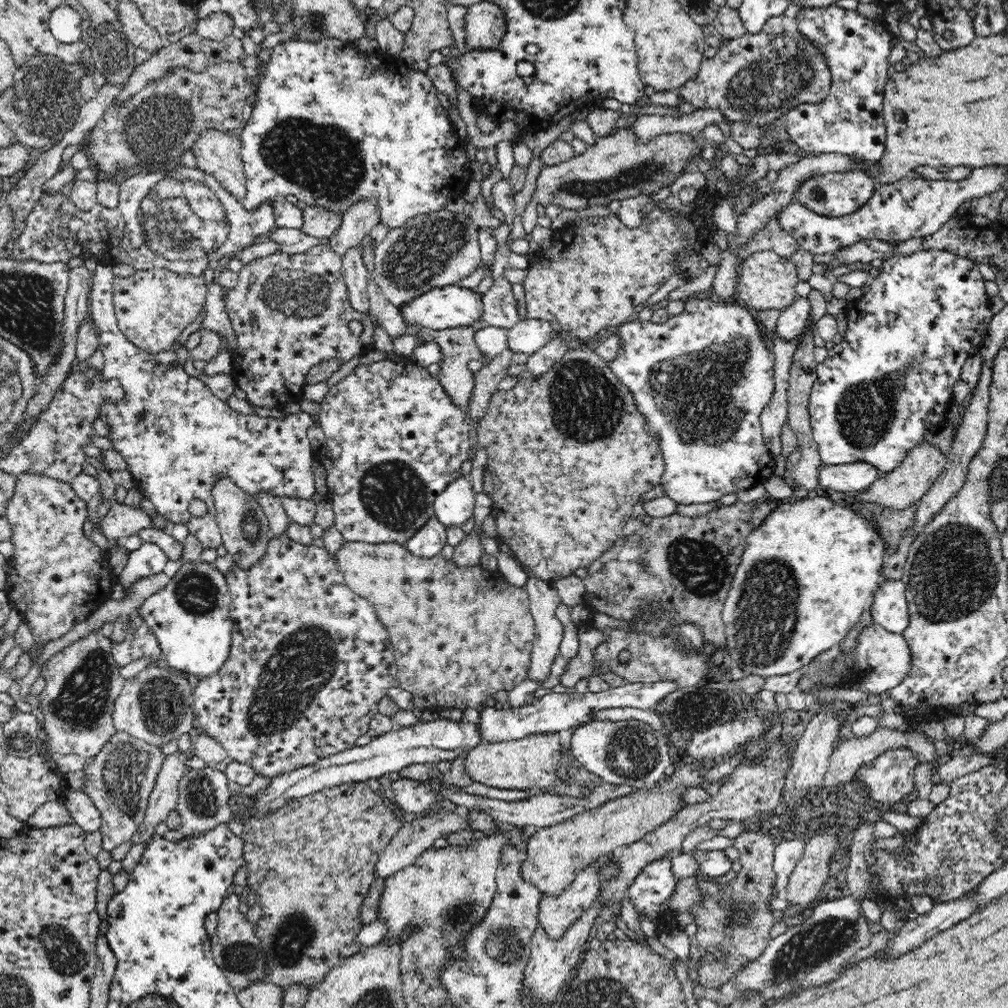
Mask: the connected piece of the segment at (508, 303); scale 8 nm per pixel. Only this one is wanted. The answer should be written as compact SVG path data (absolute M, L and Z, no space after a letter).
M504 277L483 294L482 320L490 326L511 329L519 320L511 283Z

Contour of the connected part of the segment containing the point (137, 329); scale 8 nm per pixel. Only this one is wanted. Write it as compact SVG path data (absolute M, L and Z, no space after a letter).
M166 268L136 269L136 272L132 276L128 276L128 278L115 276L113 279L113 303L118 328L130 343L136 345L138 349L146 351L146 353L155 356L163 350L174 350L173 345L182 334L182 331L188 328L204 311L207 290L208 285L204 274L199 276L190 275L188 272L182 274Z

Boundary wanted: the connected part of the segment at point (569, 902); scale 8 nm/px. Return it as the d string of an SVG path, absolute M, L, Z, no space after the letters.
M598 864L587 866L560 896L541 895L538 926L552 940L558 940L597 901L600 889Z

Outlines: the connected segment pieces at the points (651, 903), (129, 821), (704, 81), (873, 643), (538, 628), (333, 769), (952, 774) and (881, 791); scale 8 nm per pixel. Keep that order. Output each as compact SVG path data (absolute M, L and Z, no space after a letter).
M670 853L666 855L664 858L660 860L655 860L645 866L642 869L642 872L634 879L634 882L628 886L628 894L630 897L630 901L634 904L635 909L638 913L645 914L649 916L657 923L656 920L658 916L665 916L666 920L671 921L672 916L670 913L664 911L662 909L663 903L667 902L672 896L672 892L674 892L674 888L676 888L676 877L672 875L672 864L670 863L670 858L672 858L673 854Z
M118 731L104 745L104 750L96 754L94 762L84 769L88 778L80 789L92 799L100 811L102 824L99 831L104 850L111 852L113 848L131 840L131 836L138 830L144 820L149 796L164 760L165 756L157 746Z
M764 30L725 41L712 58L704 58L698 74L678 86L678 103L691 104L694 109L716 109L730 126L731 137L743 149L761 150L763 135L775 120L801 104L818 104L828 95L832 82L831 68L816 42L810 42L799 30L794 36L768 34Z
M873 624L862 630L858 648L852 656L845 657L838 652L838 648L834 648L802 667L800 670L803 671L803 678L798 684L798 690L814 694L816 707L822 702L834 700L850 709L867 703L866 695L881 695L900 686L908 678L912 660L910 644L906 643L903 634L892 633Z
M536 577L527 579L525 589L529 594L529 607L535 620L534 646L530 657L527 679L536 683L542 683L550 678L551 666L556 657L560 655L560 646L564 638L565 629L556 617L556 606L561 600L558 591L553 587L552 582L543 581Z
M438 719L418 722L414 726L392 728L384 734L372 738L369 744L354 745L352 748L338 752L338 754L322 758L310 766L302 766L288 771L286 774L278 774L278 776L270 778L266 788L260 790L246 806L242 806L234 814L234 822L240 822L243 826L252 817L258 819L271 815L288 801L344 783L364 782L369 778L379 779L380 776L386 776L390 772L399 772L410 764L451 762L479 743L482 743L482 737L478 735L478 725L467 720Z
M975 753L971 756L956 756L951 757L944 764L933 771L938 774L940 784L950 784L954 779L960 776L966 776L970 772L980 770L993 763L993 759L984 753Z
M898 749L884 752L874 761L855 768L858 780L868 793L864 797L867 804L882 802L894 806L915 795L914 769L918 766L910 750Z

